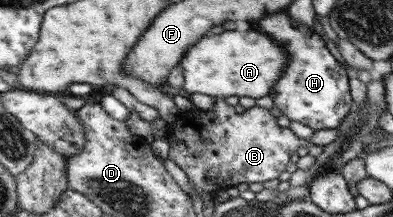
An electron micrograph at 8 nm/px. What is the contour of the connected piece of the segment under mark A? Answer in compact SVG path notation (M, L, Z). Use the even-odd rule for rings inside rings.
M242 25L221 34L209 33L198 38L178 62L183 76L183 90L188 94L196 92L218 98L249 96L256 99L268 96L269 89L286 69L288 56L282 42L277 42L275 46L275 42L269 40L270 36L259 32L261 30Z

